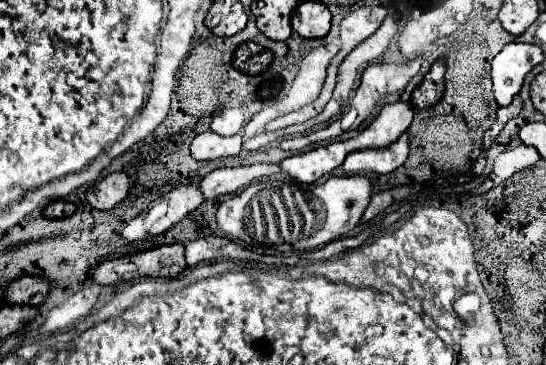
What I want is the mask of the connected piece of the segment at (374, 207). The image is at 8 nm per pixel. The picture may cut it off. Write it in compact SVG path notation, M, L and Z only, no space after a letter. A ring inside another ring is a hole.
M384 190L384 192L380 192L380 194L374 194L370 206L366 208L366 212L364 212L364 216L362 216L362 222L372 220L376 214L380 214L382 210L386 210L392 202L394 202L394 198L392 198L390 190Z

